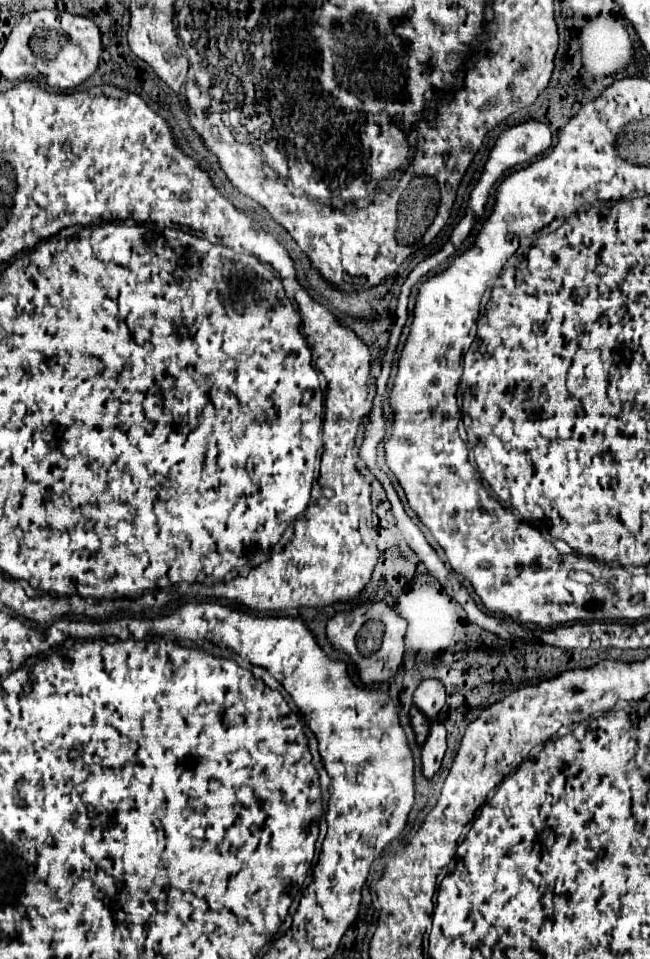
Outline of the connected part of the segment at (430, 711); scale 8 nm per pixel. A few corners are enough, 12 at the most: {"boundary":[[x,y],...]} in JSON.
{"boundary":[[424,679],[414,691],[414,705],[436,719],[446,703],[438,679]]}

